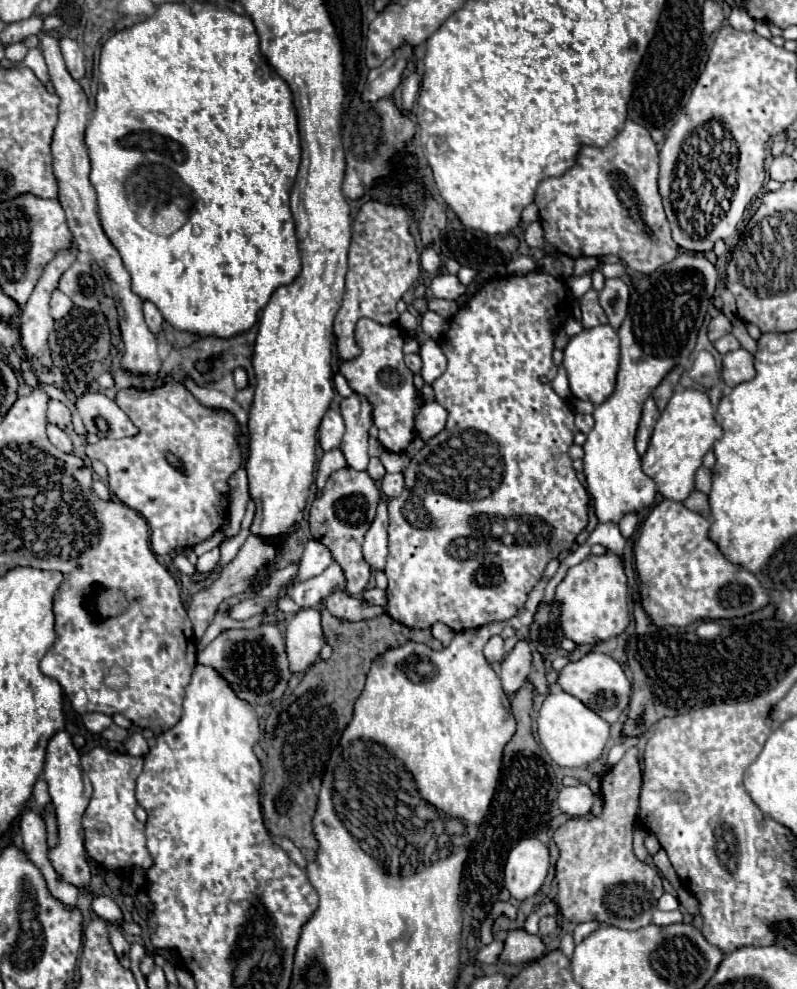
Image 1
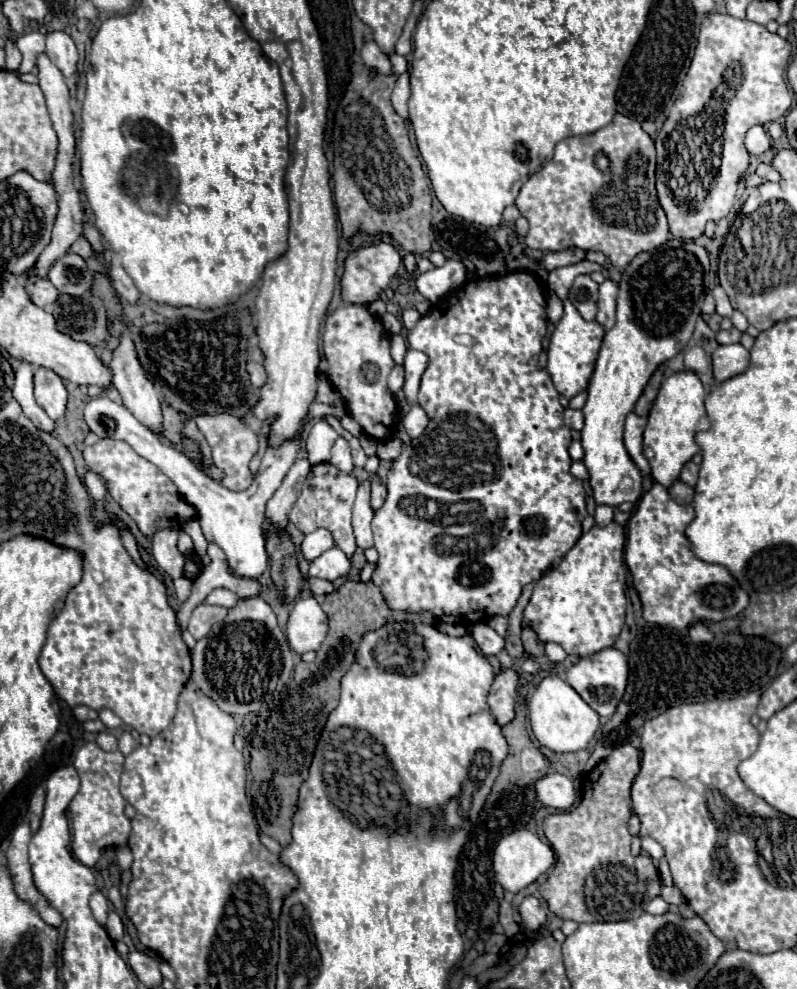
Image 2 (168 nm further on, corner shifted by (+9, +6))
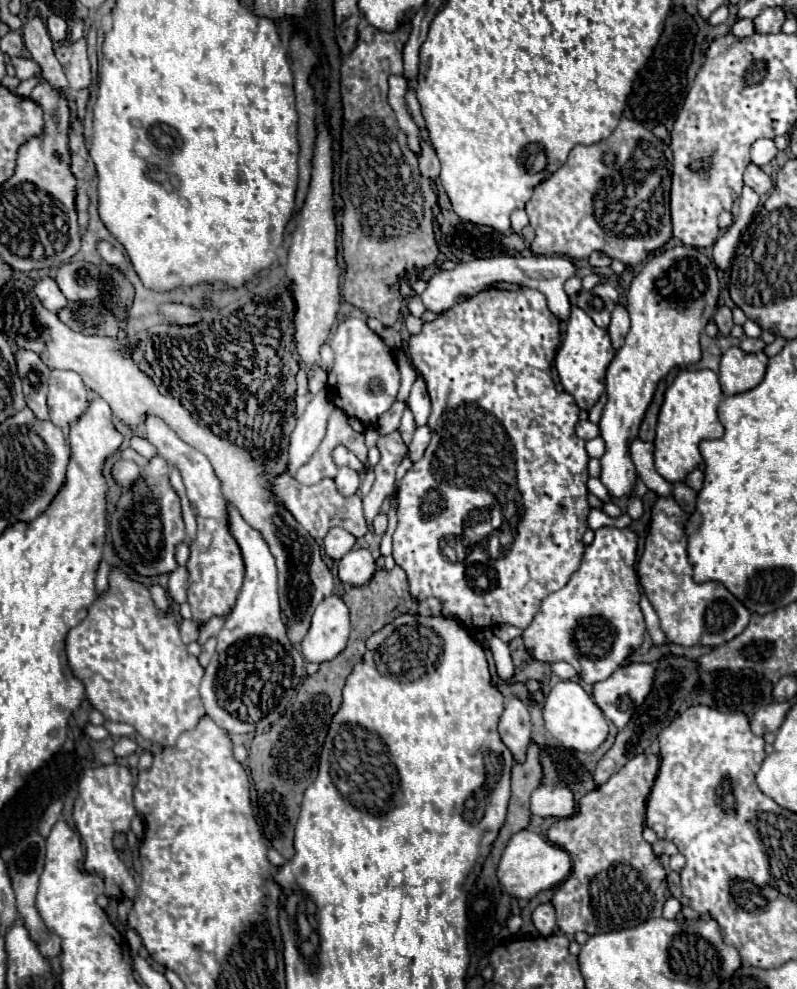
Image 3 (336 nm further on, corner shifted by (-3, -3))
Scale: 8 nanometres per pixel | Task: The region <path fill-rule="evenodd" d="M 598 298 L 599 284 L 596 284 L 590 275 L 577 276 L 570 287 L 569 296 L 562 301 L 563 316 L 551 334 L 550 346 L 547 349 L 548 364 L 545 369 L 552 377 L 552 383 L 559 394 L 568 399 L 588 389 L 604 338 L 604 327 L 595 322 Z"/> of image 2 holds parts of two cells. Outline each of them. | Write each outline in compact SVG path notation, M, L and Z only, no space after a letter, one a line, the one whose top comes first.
M590 275L577 276L570 287L570 293L567 298L576 306L576 310L584 317L584 320L595 321L599 284L596 284Z
M568 298L562 302L563 316L557 322L554 332L551 334L550 346L547 349L548 364L545 369L552 377L552 383L554 383L559 394L572 399L573 396L577 396L580 392L588 389L605 329L598 322L584 320L584 317L579 314L576 306Z

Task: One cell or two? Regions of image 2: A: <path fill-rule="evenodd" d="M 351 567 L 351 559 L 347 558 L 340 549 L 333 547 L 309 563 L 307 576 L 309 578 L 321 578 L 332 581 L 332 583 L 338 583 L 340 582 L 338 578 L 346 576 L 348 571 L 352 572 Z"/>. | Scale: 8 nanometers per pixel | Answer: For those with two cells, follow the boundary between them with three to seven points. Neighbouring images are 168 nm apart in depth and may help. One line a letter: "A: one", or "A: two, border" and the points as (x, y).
A: one

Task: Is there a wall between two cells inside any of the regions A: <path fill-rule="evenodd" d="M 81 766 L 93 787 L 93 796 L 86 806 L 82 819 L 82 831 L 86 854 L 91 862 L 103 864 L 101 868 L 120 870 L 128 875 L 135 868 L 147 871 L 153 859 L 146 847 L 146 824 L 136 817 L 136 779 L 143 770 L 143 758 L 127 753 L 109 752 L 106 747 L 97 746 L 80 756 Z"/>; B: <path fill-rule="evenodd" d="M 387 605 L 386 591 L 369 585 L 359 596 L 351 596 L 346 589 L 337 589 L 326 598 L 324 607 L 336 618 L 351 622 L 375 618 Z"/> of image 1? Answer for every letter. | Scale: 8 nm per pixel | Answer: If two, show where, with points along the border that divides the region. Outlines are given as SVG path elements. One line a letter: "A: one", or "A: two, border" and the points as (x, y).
A: one
B: two, border (359, 595), (369, 603), (381, 605), (384, 608)

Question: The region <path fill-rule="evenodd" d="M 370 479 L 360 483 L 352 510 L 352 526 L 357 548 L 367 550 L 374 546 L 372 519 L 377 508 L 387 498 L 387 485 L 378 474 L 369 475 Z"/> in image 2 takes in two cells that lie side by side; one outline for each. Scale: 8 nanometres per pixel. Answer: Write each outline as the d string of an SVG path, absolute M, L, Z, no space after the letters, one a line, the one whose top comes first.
M378 474L369 475L369 483L371 483L371 506L372 509L382 507L387 498L387 485L380 480Z
M360 483L352 510L352 526L357 548L367 550L374 546L372 519L375 510L371 506L371 483Z

